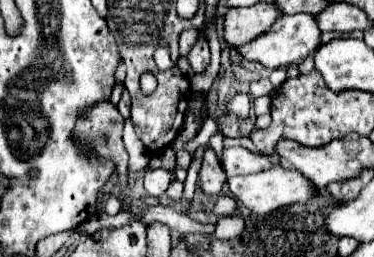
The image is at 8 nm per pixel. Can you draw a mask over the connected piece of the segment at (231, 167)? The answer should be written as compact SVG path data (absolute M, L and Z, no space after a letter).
M229 147L223 151L223 169L227 177L265 171L267 167L279 163L281 163L279 155L257 155L245 147Z

